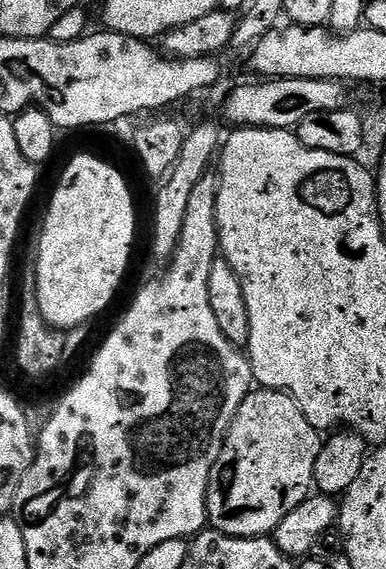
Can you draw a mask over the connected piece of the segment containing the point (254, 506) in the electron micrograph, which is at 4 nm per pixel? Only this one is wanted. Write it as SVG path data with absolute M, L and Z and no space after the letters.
M253 389L242 401L238 413L232 418L228 436L224 438L222 453L214 461L208 478L208 522L211 530L221 531L243 539L268 537L277 525L298 505L302 505L314 491L314 461L322 446L321 432L306 421L302 409L281 391Z

